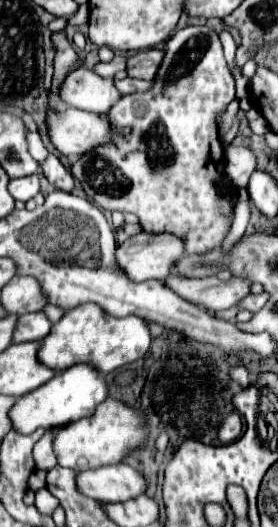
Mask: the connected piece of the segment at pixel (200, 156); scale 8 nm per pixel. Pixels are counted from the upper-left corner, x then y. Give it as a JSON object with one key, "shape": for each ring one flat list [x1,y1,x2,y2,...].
{"shape":[[192,25,176,31,176,35,166,43,166,55,160,71,156,73,154,87,146,93,132,93,120,99,112,111,102,117,110,119,116,129,128,127,130,135,118,135,112,147,92,151,80,161,72,163,70,171,60,163,56,155,48,155,42,163,44,177,62,191,72,191,74,179,80,181,82,189,100,207,108,211,134,213,146,233,172,231,174,235,184,235,186,253,208,253,222,245,226,233,232,225,234,215,234,189,224,183,224,147,218,141,216,115,234,99,234,77,226,65,222,43,214,29,206,25]]}

